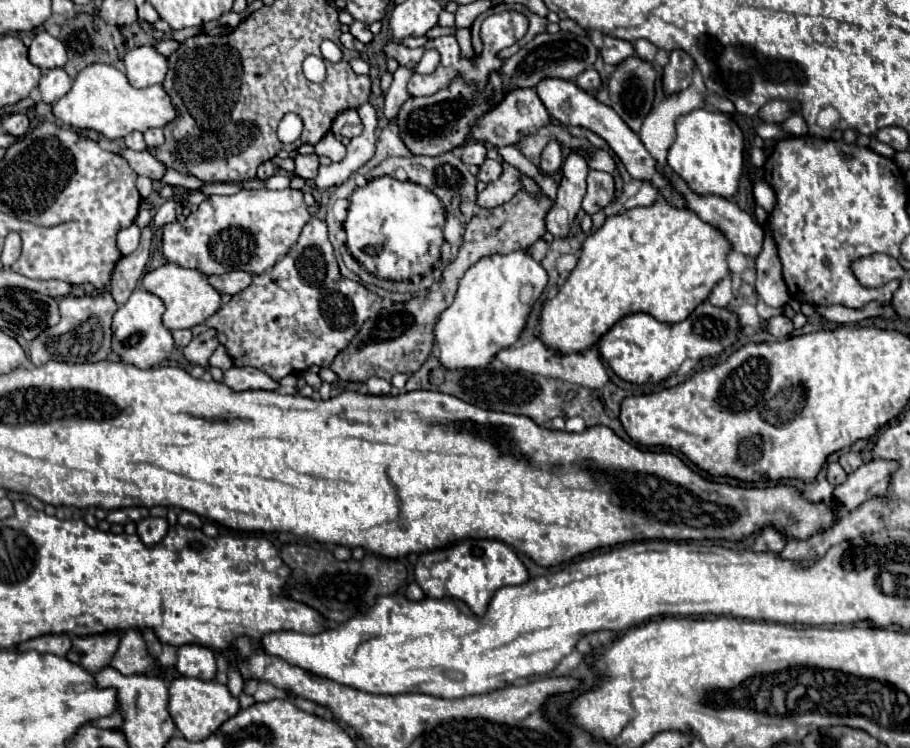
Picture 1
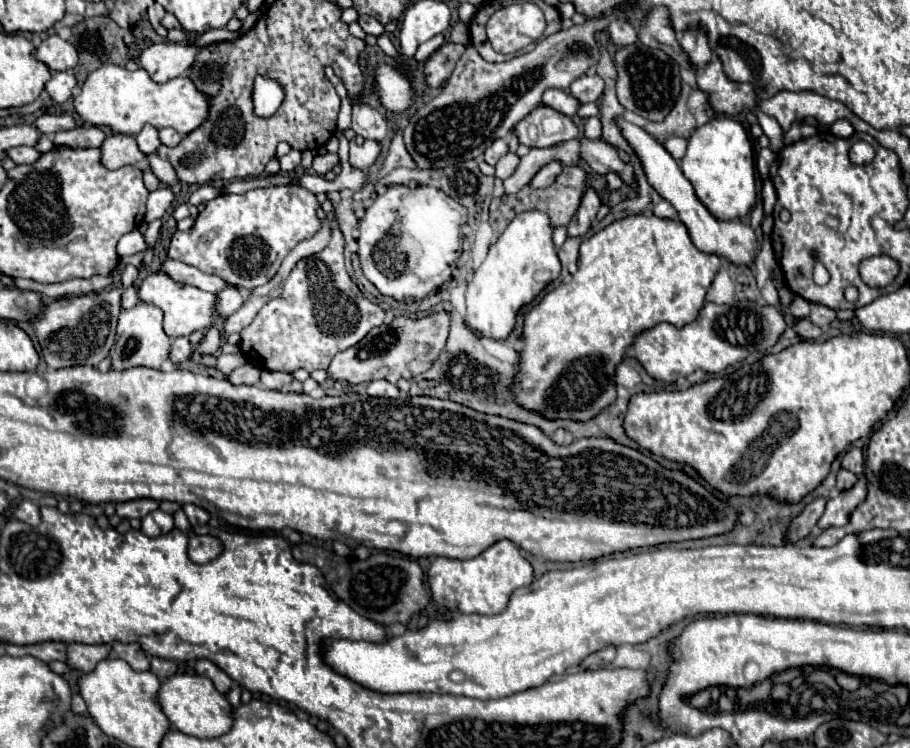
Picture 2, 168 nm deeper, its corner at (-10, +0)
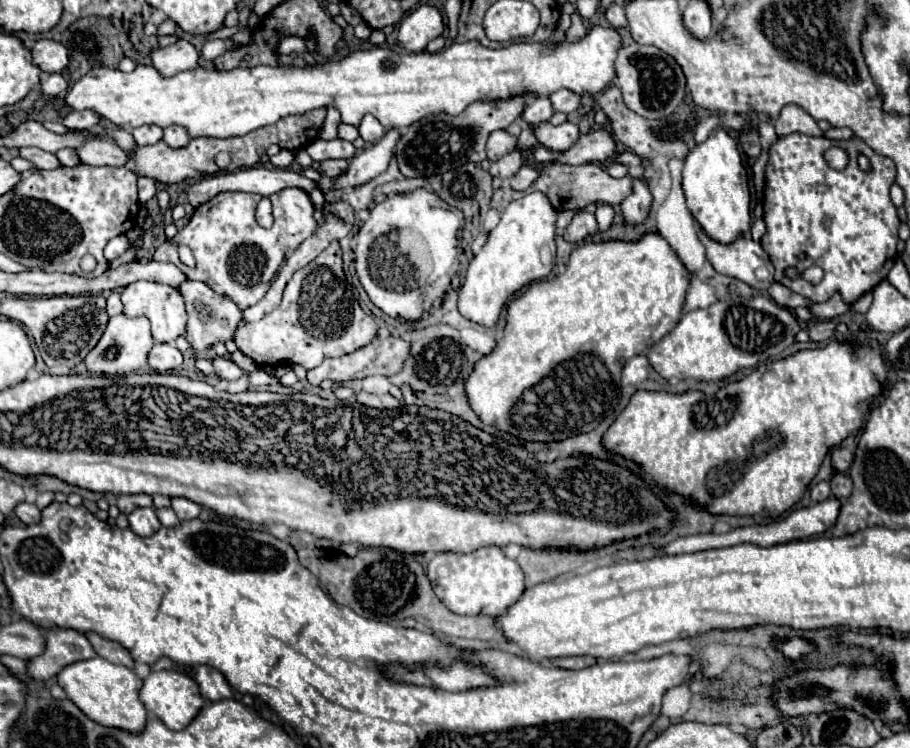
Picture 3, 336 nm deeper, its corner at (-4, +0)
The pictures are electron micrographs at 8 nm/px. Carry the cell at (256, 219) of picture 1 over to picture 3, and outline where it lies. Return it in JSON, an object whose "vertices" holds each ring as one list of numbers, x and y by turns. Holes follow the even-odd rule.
{"vertices":[[285,188,269,196,273,204,273,226,269,230,261,228,255,220,255,208,261,196,247,192,223,192,201,204,189,224,177,232,173,240,163,242,153,258,159,262,173,262,181,268,189,280,201,280,217,294,233,300,241,310,257,304,269,290,277,268,289,252,293,252,305,238,309,238,317,222,313,218,313,202,307,192,299,188],[187,244,195,256,195,268,185,266,179,260,177,246]]}

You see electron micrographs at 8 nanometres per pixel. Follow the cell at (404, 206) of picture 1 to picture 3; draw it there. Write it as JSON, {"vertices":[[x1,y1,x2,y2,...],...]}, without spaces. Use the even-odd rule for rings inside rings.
{"vertices":[[417,188,407,194,393,194,379,204,373,204,369,218,357,232,355,246,355,270,361,286,369,294,371,302,381,308,385,314,403,320,419,320,425,312,431,310,437,298,443,298,445,288,451,282,451,270,457,264,457,244,461,230,465,226,463,212,451,208,435,192]]}

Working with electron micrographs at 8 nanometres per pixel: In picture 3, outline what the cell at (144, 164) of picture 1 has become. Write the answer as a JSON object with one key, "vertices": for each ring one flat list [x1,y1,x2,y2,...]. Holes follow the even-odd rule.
{"vertices":[[91,138,87,144,77,148,79,160,89,166,125,166,129,162,129,156,111,140,103,138]]}

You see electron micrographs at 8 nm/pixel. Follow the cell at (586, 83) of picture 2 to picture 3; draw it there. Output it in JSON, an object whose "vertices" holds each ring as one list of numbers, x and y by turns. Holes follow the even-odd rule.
{"vertices":[[561,88,557,92,553,92,553,96,549,96,551,102,553,102,553,108,557,112,575,112,579,106,581,106,581,98,577,92,571,92,567,88]]}

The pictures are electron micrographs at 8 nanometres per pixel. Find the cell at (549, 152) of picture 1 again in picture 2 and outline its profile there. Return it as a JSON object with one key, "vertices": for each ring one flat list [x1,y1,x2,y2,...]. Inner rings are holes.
{"vertices":[[549,162,547,166,543,166,543,168,531,178,529,186,531,186,531,188,547,188,547,186,557,178,559,172,561,172,561,164]]}

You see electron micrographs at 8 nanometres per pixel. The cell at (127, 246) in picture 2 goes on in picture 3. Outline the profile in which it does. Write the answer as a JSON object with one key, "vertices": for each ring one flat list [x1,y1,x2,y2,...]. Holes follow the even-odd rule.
{"vertices":[[123,234,123,236,115,236,115,238,111,238,109,242,107,242,107,246,105,246,105,258,107,260,113,260,113,258,117,258,117,256,121,256,125,250,129,250,129,240,127,240,127,236]]}

